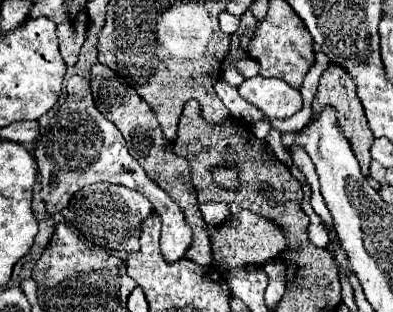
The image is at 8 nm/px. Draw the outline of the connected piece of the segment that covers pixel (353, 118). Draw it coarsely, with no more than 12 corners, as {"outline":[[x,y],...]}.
{"outline":[[341,66],[319,80],[313,118],[335,108],[363,176],[373,138],[353,80]]}

